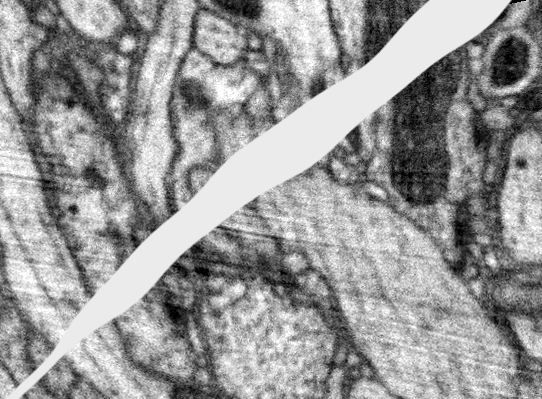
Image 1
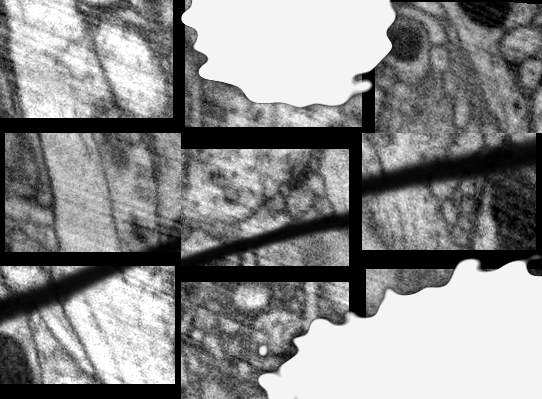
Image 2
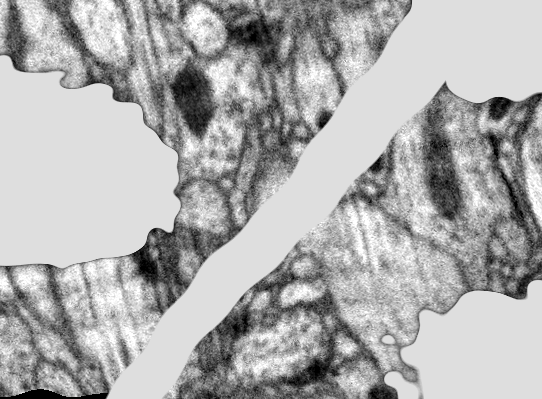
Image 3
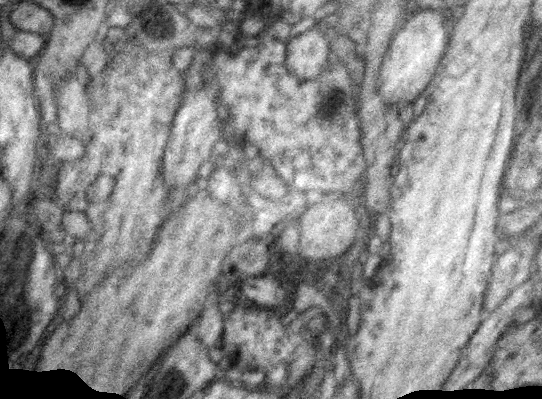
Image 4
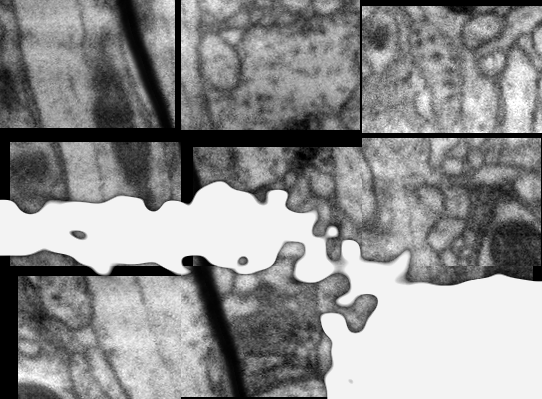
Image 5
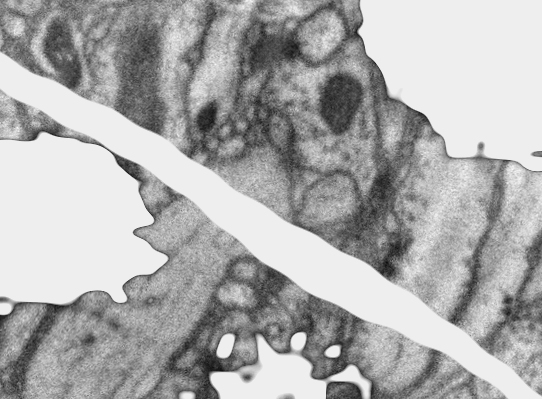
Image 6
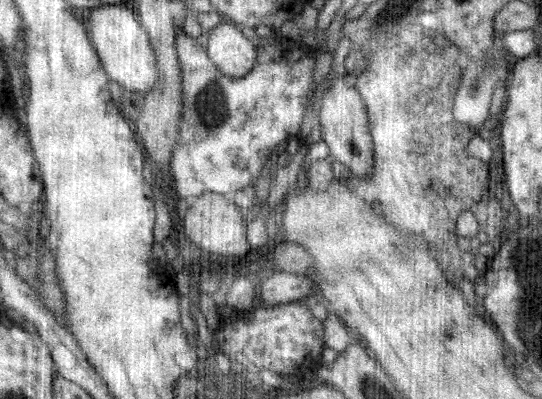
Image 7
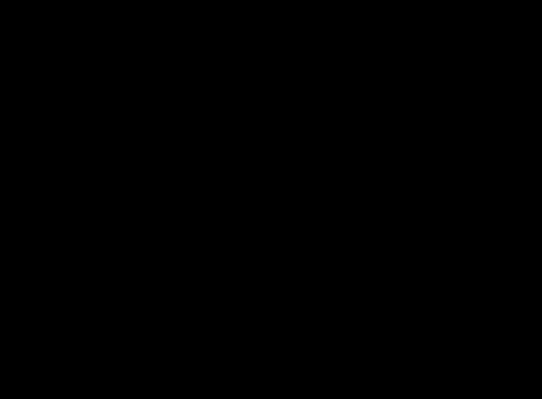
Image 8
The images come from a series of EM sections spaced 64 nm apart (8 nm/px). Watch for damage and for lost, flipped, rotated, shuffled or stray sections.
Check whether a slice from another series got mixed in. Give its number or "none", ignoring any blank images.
none

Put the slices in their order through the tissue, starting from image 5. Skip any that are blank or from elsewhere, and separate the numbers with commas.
5, 2, 4, 7, 3, 6, 1

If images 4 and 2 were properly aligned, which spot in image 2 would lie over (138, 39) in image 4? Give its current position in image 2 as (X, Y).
(422, 60)

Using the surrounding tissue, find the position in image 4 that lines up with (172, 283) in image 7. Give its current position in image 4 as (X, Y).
(369, 283)

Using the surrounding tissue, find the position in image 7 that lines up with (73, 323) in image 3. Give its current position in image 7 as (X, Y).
(92, 338)

